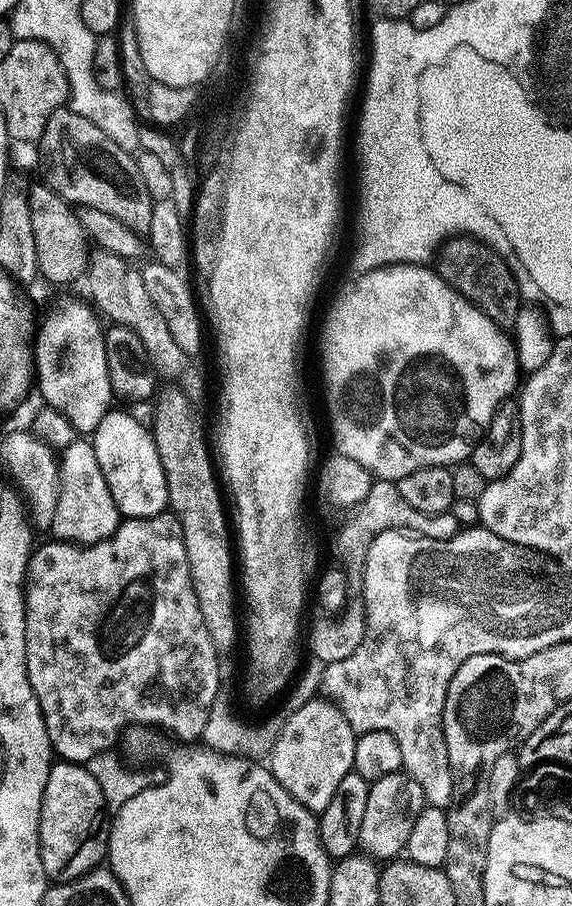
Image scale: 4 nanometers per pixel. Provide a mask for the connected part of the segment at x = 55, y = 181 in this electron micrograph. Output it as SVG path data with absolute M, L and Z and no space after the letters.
M65 106L50 114L46 130L38 141L40 164L44 168L43 183L54 189L63 200L80 208L103 210L118 222L126 222L130 230L144 234L150 226L153 198L138 174L133 153L122 150L94 122Z

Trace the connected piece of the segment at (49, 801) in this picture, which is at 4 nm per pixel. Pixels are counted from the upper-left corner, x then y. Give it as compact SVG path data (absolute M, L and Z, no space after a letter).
M53 763L50 774L46 778L46 790L42 794L42 810L40 811L40 853L42 866L49 881L65 884L68 880L76 880L92 869L101 867L108 855L109 827L110 809L104 803L102 786L98 786L94 774L90 774L83 764Z

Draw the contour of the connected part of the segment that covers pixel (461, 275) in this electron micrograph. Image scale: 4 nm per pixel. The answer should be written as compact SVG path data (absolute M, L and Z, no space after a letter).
M453 237L441 247L437 262L436 270L440 276L458 289L474 307L481 308L498 325L513 323L522 307L520 283L505 260L488 244L472 237Z

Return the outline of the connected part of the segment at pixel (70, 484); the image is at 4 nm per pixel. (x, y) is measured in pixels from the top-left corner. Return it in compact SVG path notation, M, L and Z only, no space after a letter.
M77 438L70 442L59 453L60 489L58 490L58 506L54 510L54 518L50 529L57 540L69 544L87 546L100 540L107 540L116 532L122 522L118 506L114 506L114 498L110 498L110 486L106 486L106 478L102 478L102 469L98 467L98 457L94 455L91 439Z

